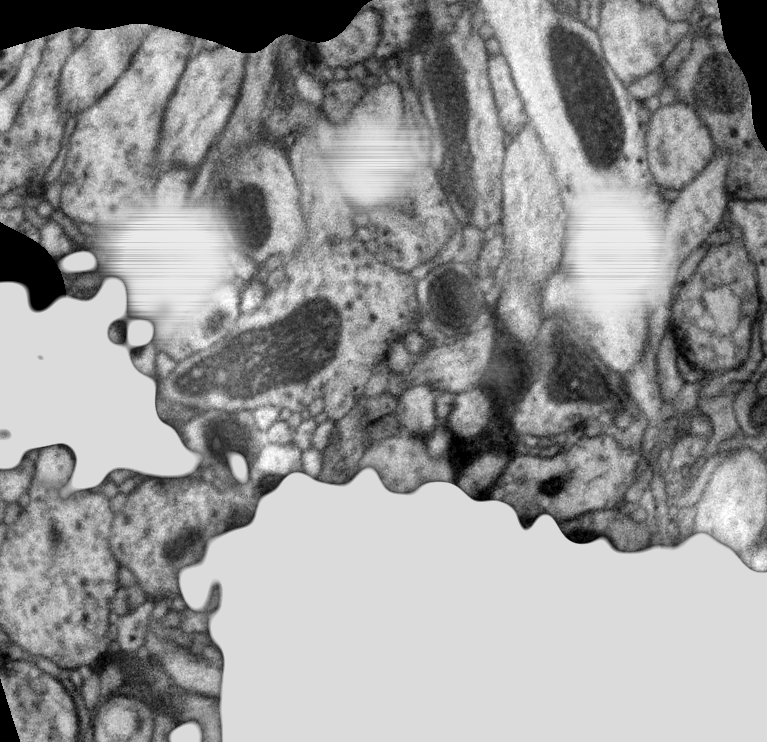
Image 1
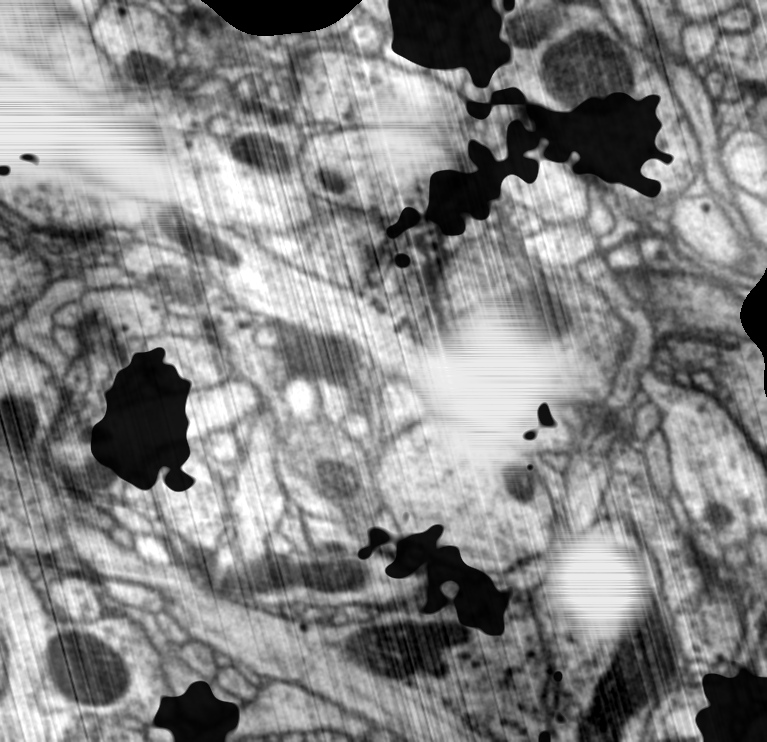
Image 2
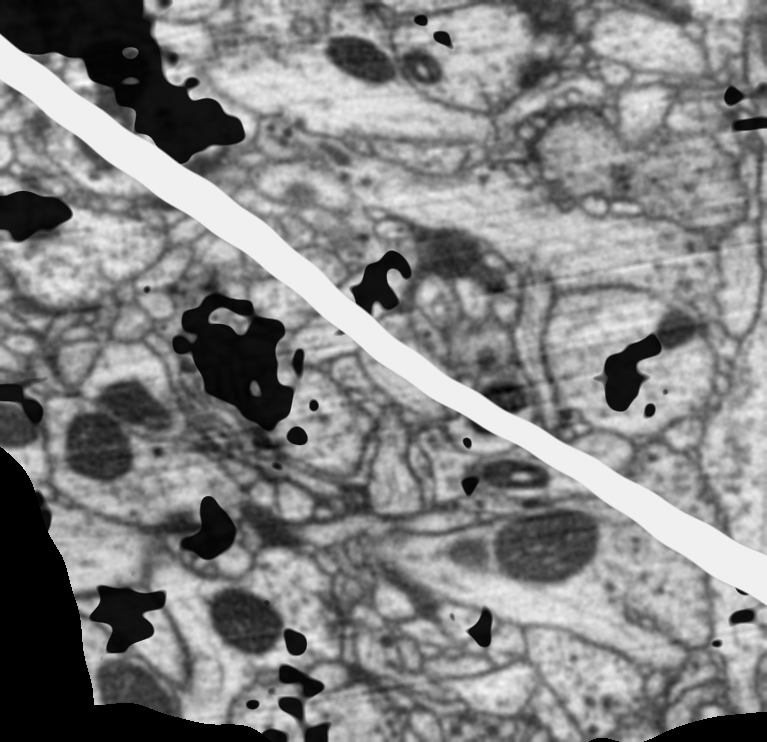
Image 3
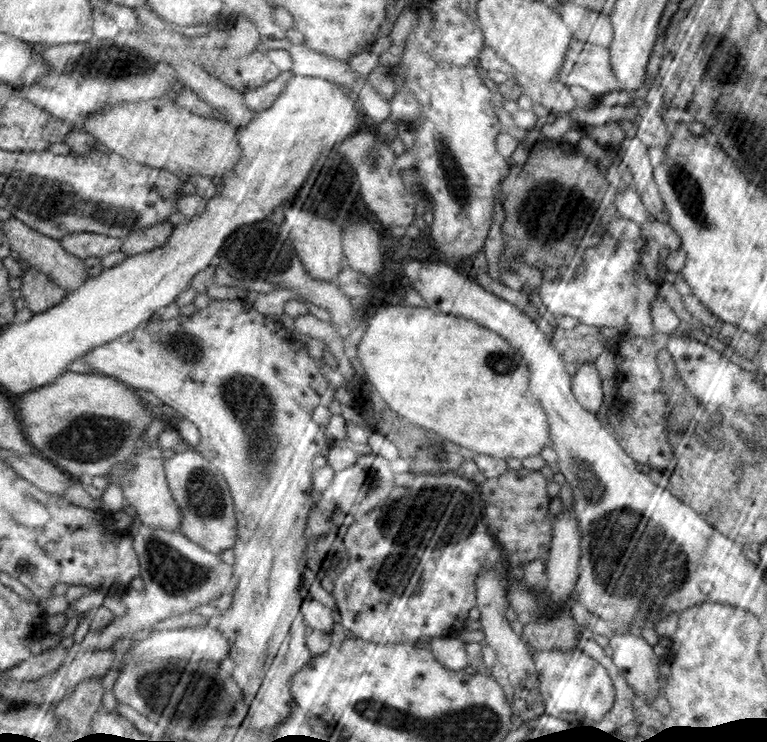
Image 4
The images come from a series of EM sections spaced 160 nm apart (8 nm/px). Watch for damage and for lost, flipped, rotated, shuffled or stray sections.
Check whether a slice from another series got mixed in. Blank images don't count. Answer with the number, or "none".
none

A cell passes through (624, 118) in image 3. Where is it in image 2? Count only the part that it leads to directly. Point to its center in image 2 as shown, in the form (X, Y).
(565, 246)

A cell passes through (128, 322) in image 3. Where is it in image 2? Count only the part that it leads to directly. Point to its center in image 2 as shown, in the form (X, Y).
(35, 333)

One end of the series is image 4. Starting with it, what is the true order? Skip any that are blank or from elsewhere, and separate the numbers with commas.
4, 1, 2, 3

